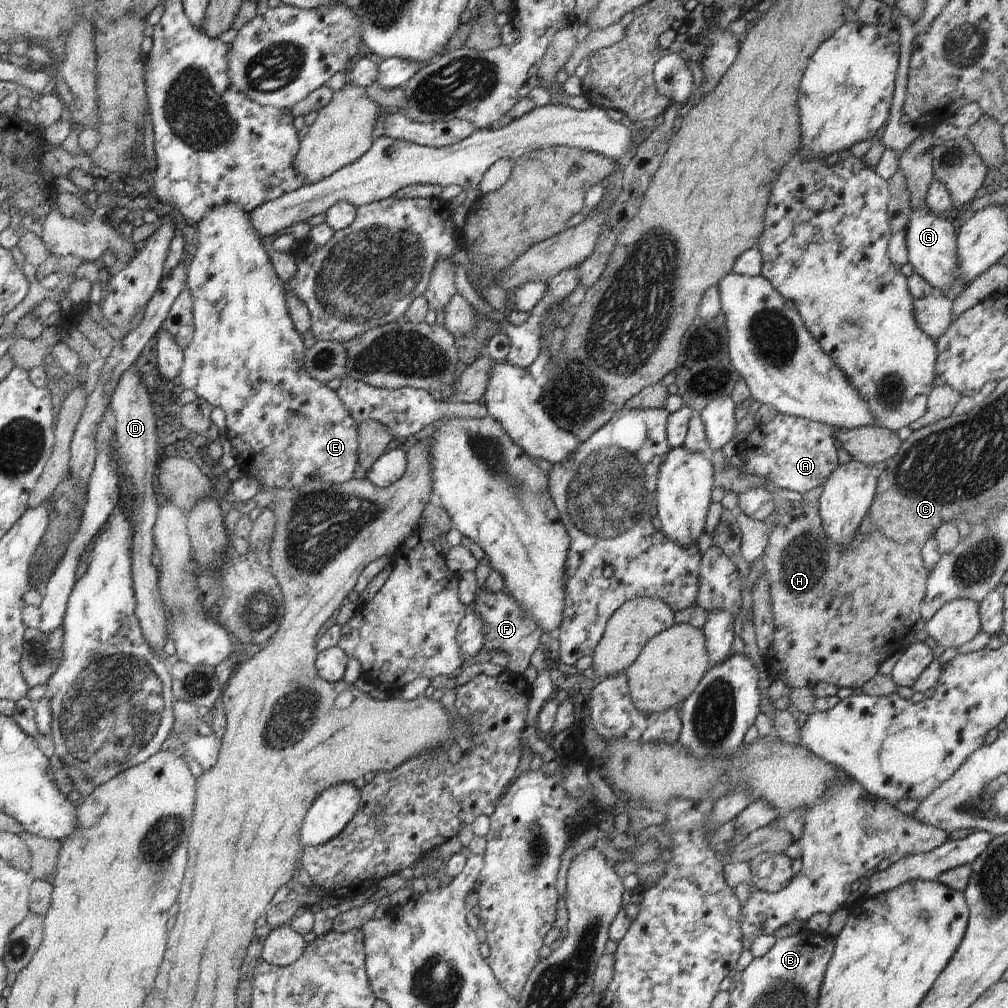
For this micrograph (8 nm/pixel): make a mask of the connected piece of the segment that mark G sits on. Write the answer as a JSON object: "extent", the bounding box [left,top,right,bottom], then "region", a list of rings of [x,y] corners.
{"extent":[906,211,966,302],"region":[[[913,211],[906,228],[906,242],[909,263],[914,272],[940,290],[952,302],[966,288],[959,275],[959,256],[957,255],[957,234],[951,219],[939,217],[934,212]]]}

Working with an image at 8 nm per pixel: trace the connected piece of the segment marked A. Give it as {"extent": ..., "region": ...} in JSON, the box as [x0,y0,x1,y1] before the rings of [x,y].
{"extent":[736,413,839,492],"region":[[[778,413],[770,422],[758,424],[744,440],[736,444],[737,455],[742,460],[742,465],[737,469],[747,475],[766,477],[776,491],[808,492],[816,486],[822,486],[839,467],[836,431],[838,429],[826,423]]]}

